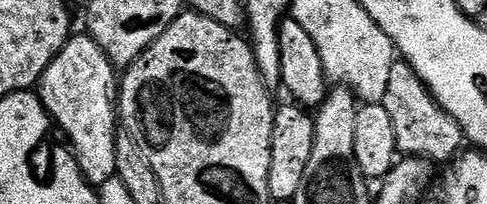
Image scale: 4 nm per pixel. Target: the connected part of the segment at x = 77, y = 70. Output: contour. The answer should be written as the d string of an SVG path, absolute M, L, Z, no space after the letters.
M73 35L53 58L53 62L45 68L39 82L39 96L43 107L55 122L56 128L58 125L69 136L68 144L77 159L77 165L94 187L107 183L107 179L116 177L119 173L119 73L113 69L116 69L114 62L110 61L109 55L103 52L92 37Z

